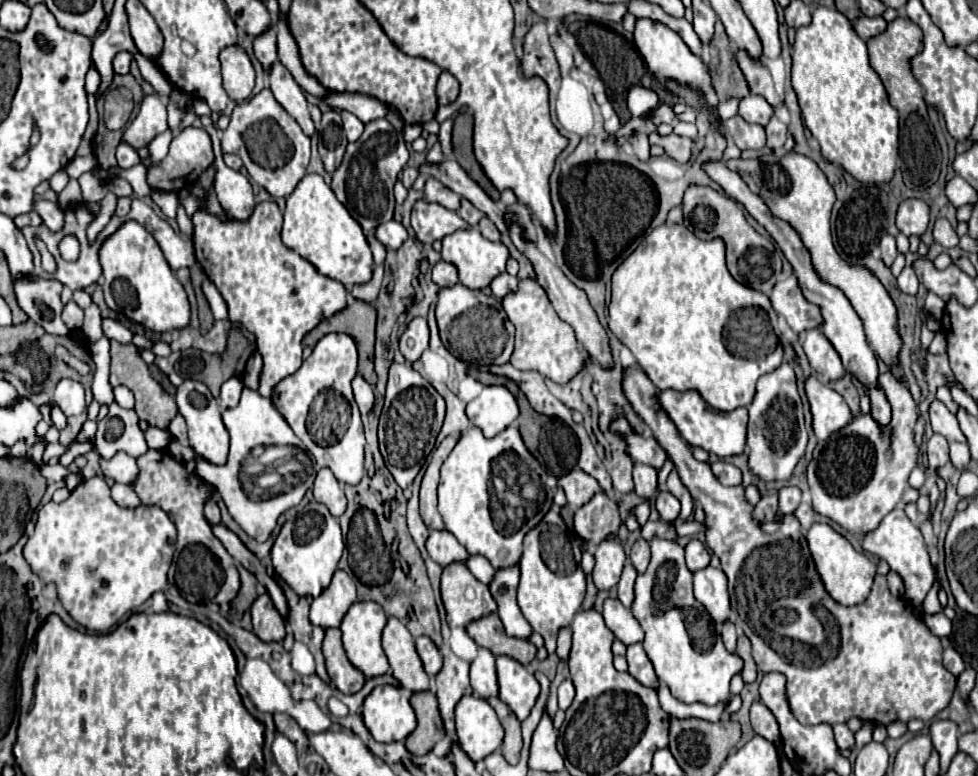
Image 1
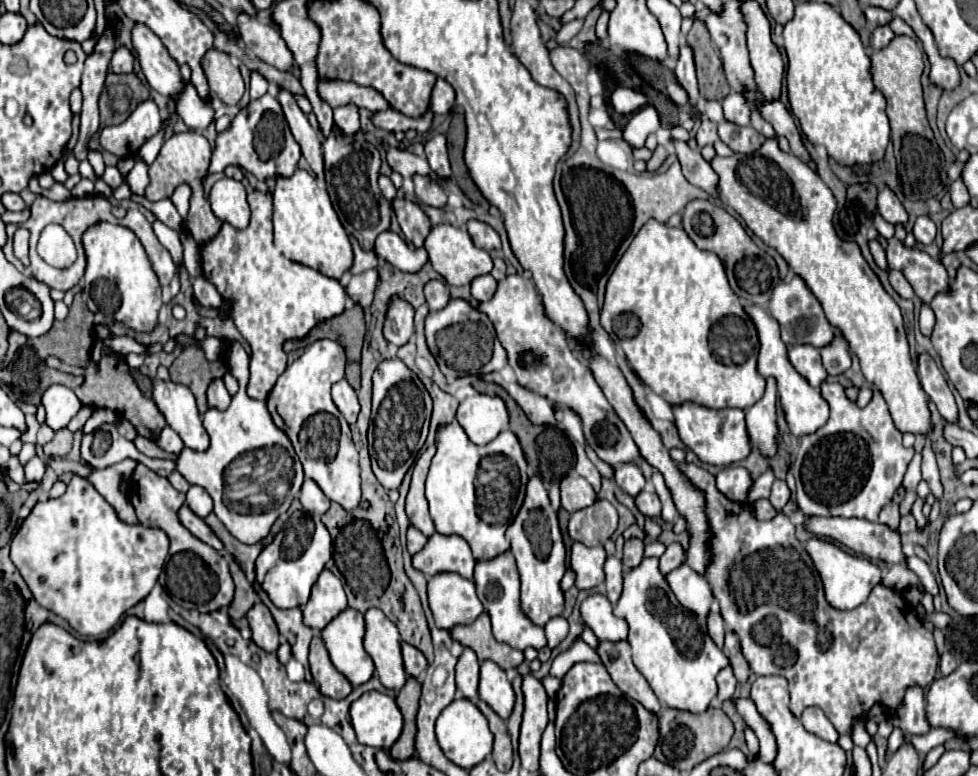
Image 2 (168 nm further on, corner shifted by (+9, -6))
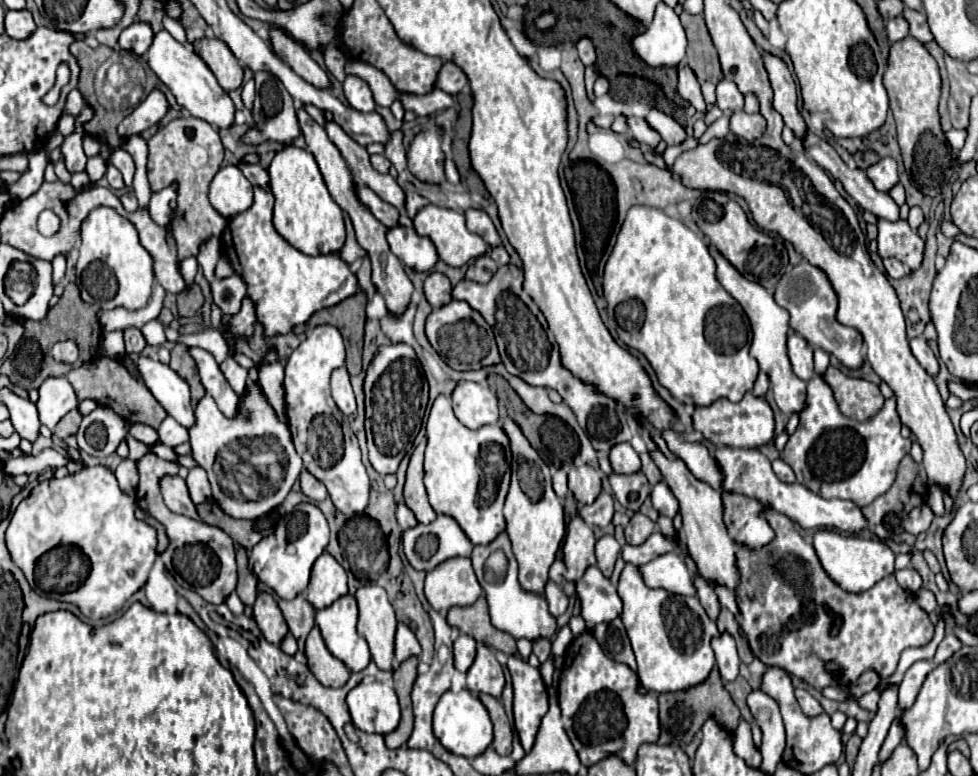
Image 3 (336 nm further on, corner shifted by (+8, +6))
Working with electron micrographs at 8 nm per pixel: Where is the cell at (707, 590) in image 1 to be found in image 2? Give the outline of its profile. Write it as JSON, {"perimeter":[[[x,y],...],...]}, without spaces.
{"perimeter":[[[680,564],[676,570],[666,574],[666,582],[672,588],[676,600],[684,608],[688,608],[700,618],[708,616],[712,604],[712,592],[706,578],[694,572],[688,564]]]}

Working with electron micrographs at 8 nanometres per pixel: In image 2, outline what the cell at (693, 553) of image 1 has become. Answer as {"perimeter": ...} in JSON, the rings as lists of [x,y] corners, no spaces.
{"perimeter":[[[678,542],[666,546],[666,552],[658,558],[660,560],[660,572],[662,574],[668,574],[672,572],[674,568],[678,568],[682,562],[684,562],[684,550]]]}

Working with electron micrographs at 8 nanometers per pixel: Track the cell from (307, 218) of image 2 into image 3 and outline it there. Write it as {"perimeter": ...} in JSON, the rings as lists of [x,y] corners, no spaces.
{"perimeter":[[[285,146],[275,154],[269,166],[269,178],[269,186],[275,196],[275,230],[303,254],[339,254],[345,244],[345,222],[341,216],[341,208],[331,198],[323,182],[313,154],[297,146]]]}

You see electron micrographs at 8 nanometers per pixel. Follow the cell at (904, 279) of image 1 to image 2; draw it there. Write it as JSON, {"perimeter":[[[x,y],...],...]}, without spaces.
{"perimeter":[[[890,270],[890,284],[892,288],[902,296],[902,298],[914,298],[914,292],[912,292],[912,286],[904,280],[902,272],[896,272],[896,270]]]}

